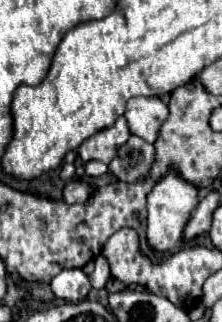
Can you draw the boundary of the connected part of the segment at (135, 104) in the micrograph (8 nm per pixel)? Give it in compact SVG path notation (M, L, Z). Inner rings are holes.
M129 98L125 118L129 124L131 134L155 142L157 132L161 130L161 124L167 120L169 108L159 98Z

